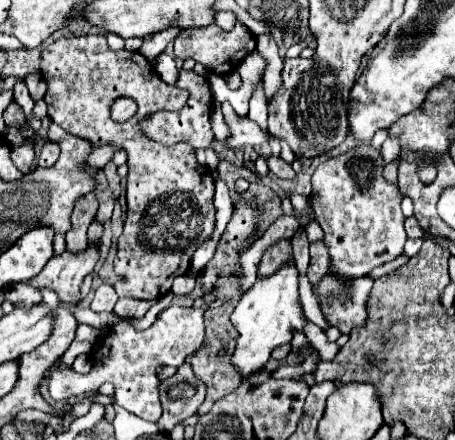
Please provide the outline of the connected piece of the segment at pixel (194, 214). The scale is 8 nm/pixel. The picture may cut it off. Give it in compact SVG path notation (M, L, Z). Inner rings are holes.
M86 34L86 36L68 36L60 38L54 44L42 50L40 58L40 72L48 84L48 92L44 102L48 104L48 116L52 122L60 124L68 134L86 138L92 142L94 148L112 144L120 146L128 152L128 184L126 184L126 220L124 232L118 240L118 254L114 260L114 274L116 274L116 292L118 296L132 296L140 300L154 300L170 292L172 280L180 274L186 274L190 268L190 258L194 248L204 242L204 238L214 230L214 180L206 166L198 164L196 152L190 144L174 144L164 146L150 140L140 130L140 120L148 118L152 112L158 110L176 110L183 108L188 100L188 92L176 86L168 86L160 80L154 72L152 64L140 52L126 52L118 50L112 52L106 44L104 34ZM118 96L128 96L138 104L138 112L128 122L114 122L110 118L110 106Z

